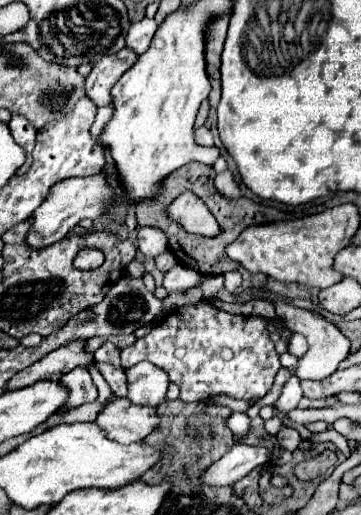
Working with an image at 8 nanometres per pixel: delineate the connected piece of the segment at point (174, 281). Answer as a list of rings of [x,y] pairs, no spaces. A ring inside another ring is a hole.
[[[177,264],[167,272],[167,278],[163,280],[163,288],[173,292],[173,290],[187,290],[197,286],[201,274],[193,272],[193,268],[185,268],[185,264]]]

